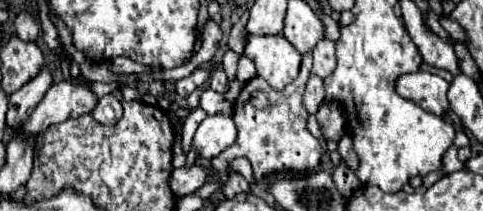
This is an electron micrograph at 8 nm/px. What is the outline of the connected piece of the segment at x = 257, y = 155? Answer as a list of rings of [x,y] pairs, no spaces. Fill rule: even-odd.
[[[307,51],[301,61],[301,71],[297,79],[285,89],[277,91],[263,77],[253,77],[233,103],[233,121],[237,125],[237,139],[231,147],[219,153],[211,161],[211,169],[215,173],[227,171],[229,163],[235,157],[247,157],[253,165],[255,181],[261,181],[265,175],[275,171],[305,171],[319,167],[321,145],[307,131],[307,109],[303,107],[303,89],[311,73],[311,53]]]

